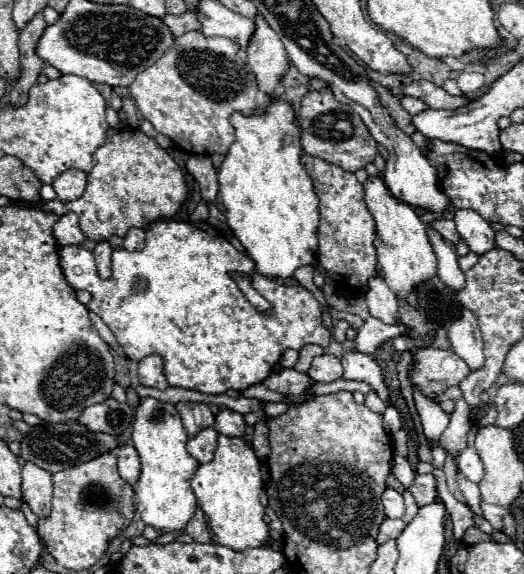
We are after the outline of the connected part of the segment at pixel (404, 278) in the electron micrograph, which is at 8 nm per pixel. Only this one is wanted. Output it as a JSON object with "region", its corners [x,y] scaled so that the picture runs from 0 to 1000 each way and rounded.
{"region":[[[706,307],[698,324],[698,355],[718,383],[718,449],[729,481],[744,505],[767,519],[779,519],[794,495],[824,484],[832,477],[832,443],[817,418],[813,394],[798,373],[771,352],[760,352],[725,307]]]}

